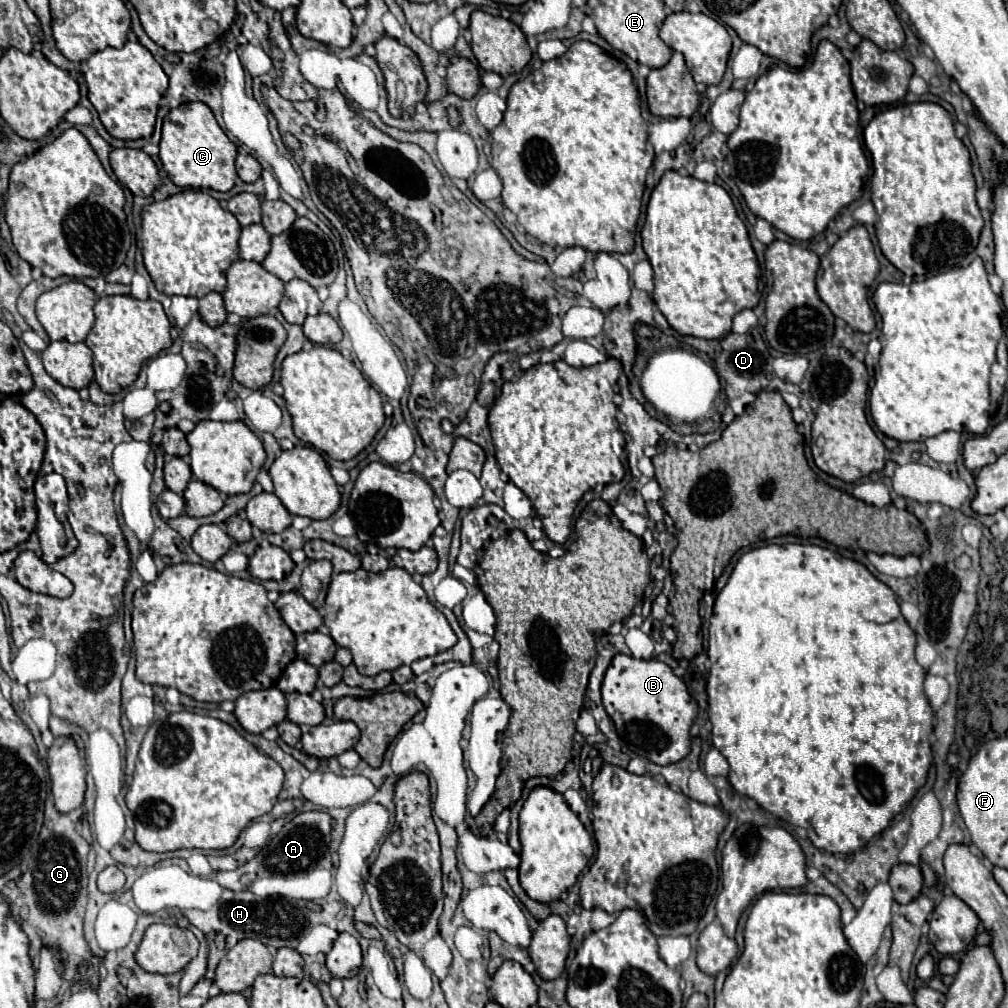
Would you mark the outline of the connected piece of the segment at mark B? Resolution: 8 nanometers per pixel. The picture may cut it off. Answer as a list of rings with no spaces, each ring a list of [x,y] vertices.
[[[615,654],[603,684],[603,708],[615,724],[619,738],[627,748],[655,764],[673,764],[691,750],[691,724],[697,716],[697,702],[691,698],[685,682],[661,660],[637,660],[627,654]]]

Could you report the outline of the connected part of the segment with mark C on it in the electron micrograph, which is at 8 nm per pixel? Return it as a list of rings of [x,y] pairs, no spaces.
[[[187,102],[173,108],[163,120],[163,134],[159,142],[159,158],[173,184],[181,188],[211,188],[227,192],[237,180],[235,172],[237,146],[219,128],[211,108],[203,102]]]

